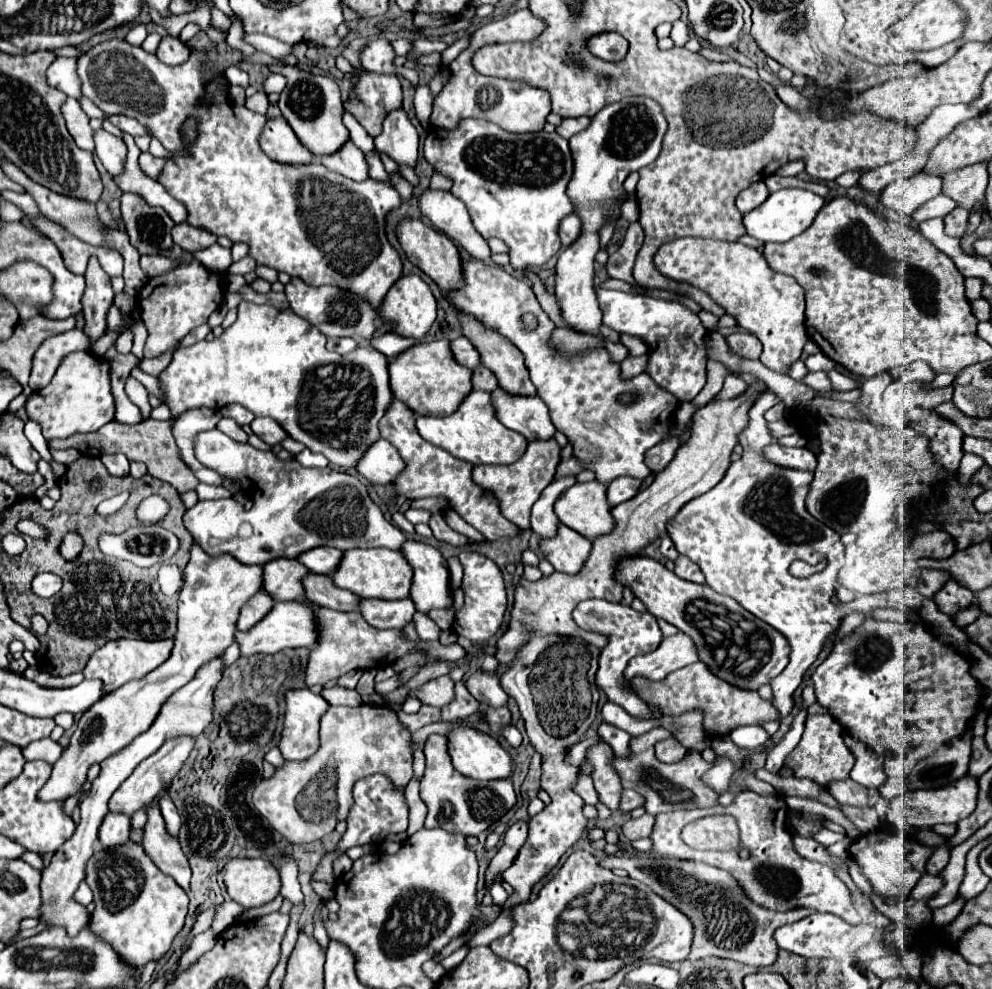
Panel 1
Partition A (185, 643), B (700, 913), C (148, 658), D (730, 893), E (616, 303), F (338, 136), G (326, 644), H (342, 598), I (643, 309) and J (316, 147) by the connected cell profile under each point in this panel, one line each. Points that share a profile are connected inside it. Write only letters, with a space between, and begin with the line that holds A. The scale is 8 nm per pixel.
A
B D
C
E I
F J
G
H

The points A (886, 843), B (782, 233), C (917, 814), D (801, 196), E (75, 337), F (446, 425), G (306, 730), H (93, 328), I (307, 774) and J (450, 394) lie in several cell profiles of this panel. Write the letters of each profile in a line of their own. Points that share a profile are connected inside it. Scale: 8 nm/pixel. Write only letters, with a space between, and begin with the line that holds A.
A
B D
C
E
F
G
H
I
J

